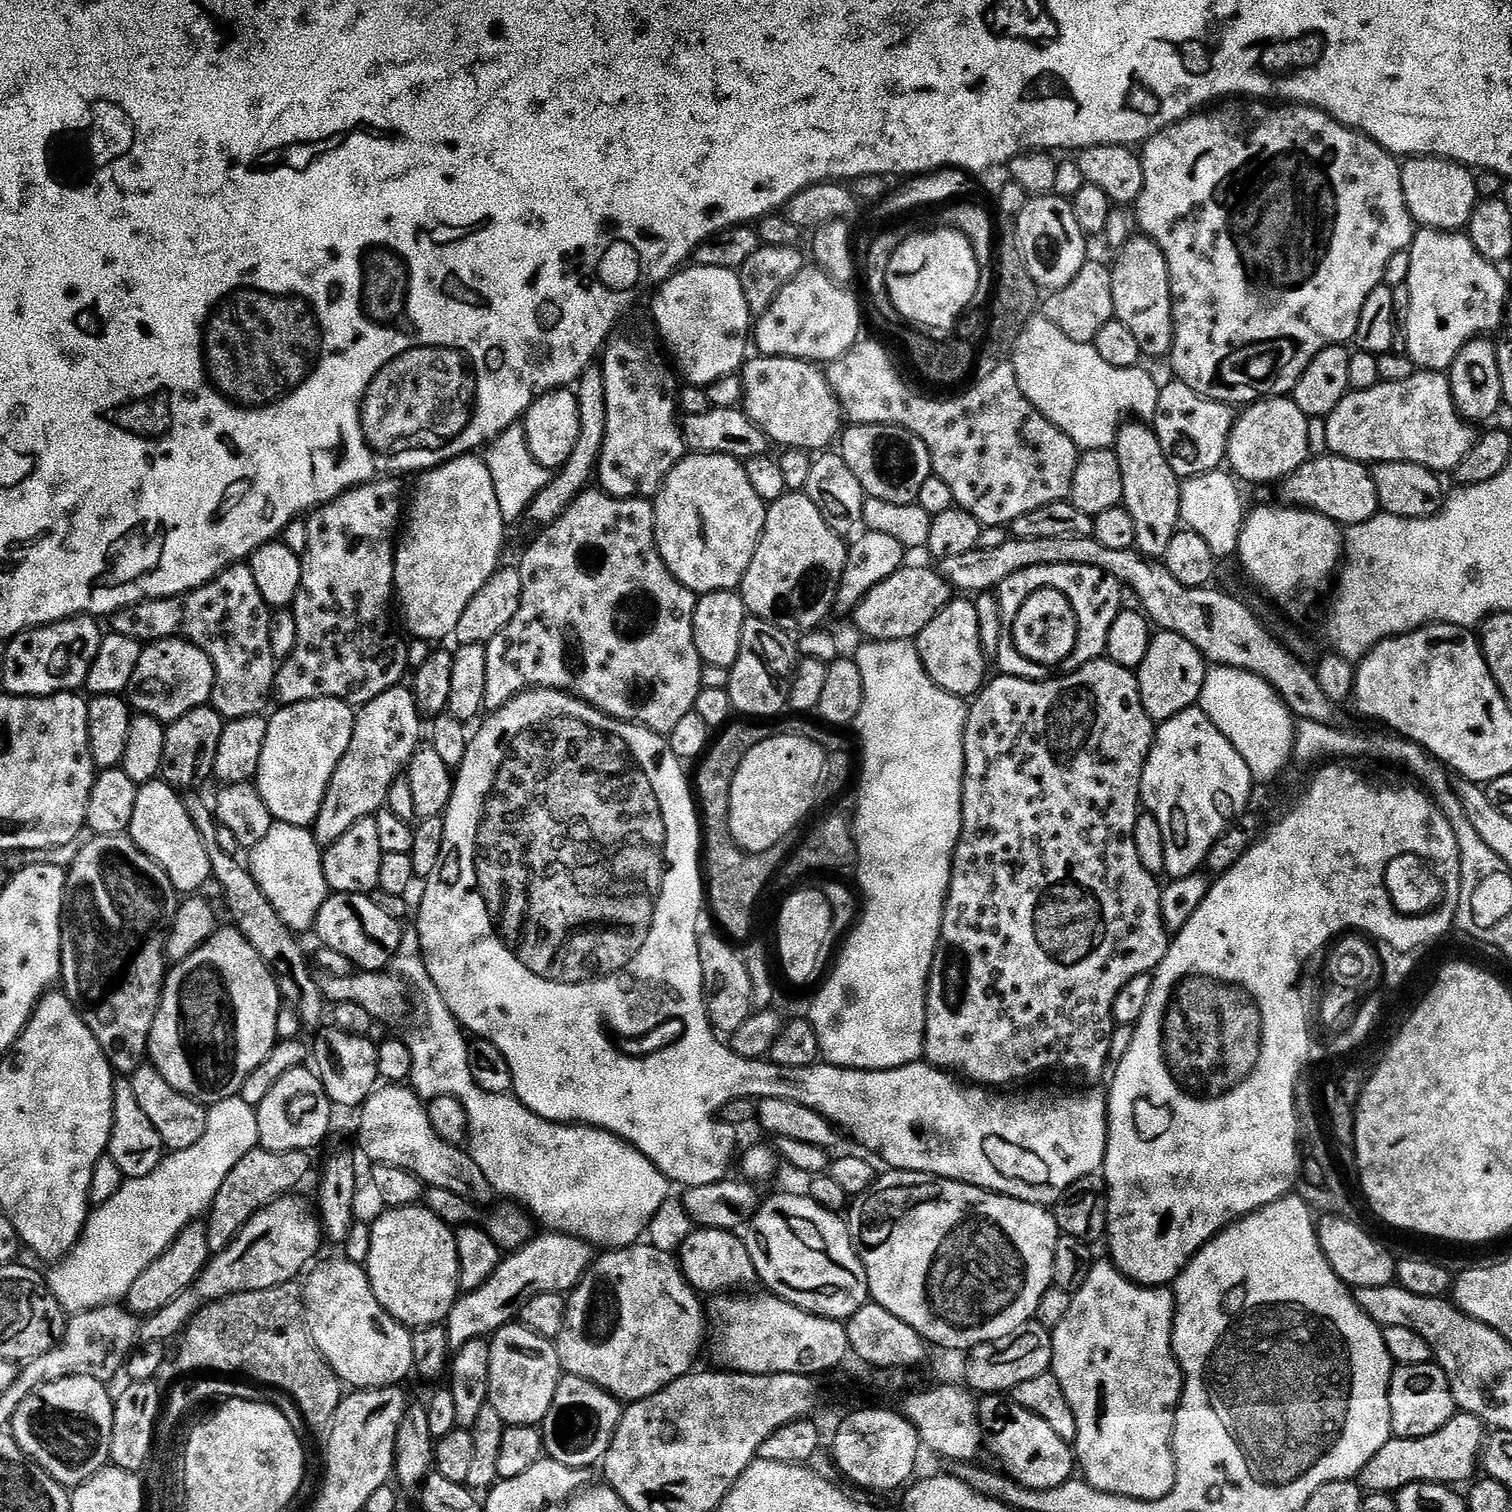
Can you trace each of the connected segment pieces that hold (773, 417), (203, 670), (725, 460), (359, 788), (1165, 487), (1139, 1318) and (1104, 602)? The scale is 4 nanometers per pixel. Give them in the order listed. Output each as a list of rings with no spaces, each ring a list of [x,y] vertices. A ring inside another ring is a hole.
[[[751,357],[745,361],[739,377],[742,411],[749,422],[764,431],[773,445],[824,450],[832,439],[832,443],[837,439],[842,428],[842,413],[836,397],[825,394],[821,400],[815,400],[816,392],[825,391],[824,376],[772,376],[772,362],[758,362]]]
[[[179,638],[154,640],[140,649],[138,666],[134,666],[134,678],[128,683],[126,699],[139,715],[153,716],[167,726],[190,714],[190,710],[205,707],[212,699],[215,681],[214,666],[198,646]]]
[[[688,454],[671,468],[654,497],[652,521],[656,527],[656,545],[670,574],[682,586],[697,594],[731,592],[739,589],[744,581],[767,513],[766,501],[758,498],[754,486],[750,486],[750,478],[746,478],[741,461],[729,456]]]
[[[397,686],[378,694],[378,698],[374,698],[356,712],[356,725],[350,738],[350,746],[346,746],[346,754],[342,754],[338,766],[327,777],[324,794],[319,801],[320,813],[316,816],[316,828],[314,827],[317,844],[327,846],[338,842],[338,838],[342,838],[342,834],[346,834],[346,830],[350,830],[354,822],[358,822],[364,816],[375,816],[387,805],[390,786],[396,777],[407,769],[413,753],[421,747],[420,723],[422,717],[416,708],[416,700],[411,691],[404,686]]]
[[[1121,423],[1116,430],[1114,451],[1120,471],[1120,489],[1124,495],[1122,506],[1130,518],[1134,518],[1135,551],[1145,558],[1160,558],[1182,520],[1182,480],[1174,474],[1174,470],[1170,470],[1155,431],[1142,424],[1145,423]]]
[[[1111,1262],[1093,1263],[1090,1274],[1086,1274],[1086,1282],[1076,1292],[1071,1293],[1068,1309],[1060,1320],[1057,1328],[1051,1329],[1052,1334],[1052,1366],[1050,1371],[1056,1375],[1062,1386],[1062,1394],[1066,1394],[1066,1402],[1072,1411],[1071,1423],[1076,1423],[1076,1442],[1074,1441],[1074,1455],[1078,1461],[1079,1471],[1083,1479],[1090,1486],[1094,1486],[1099,1492],[1125,1496],[1129,1502],[1134,1500],[1161,1500],[1170,1494],[1170,1490],[1176,1484],[1176,1463],[1172,1453],[1172,1427],[1176,1424],[1176,1408],[1180,1404],[1182,1391],[1182,1377],[1180,1365],[1176,1363],[1176,1357],[1172,1355],[1172,1322],[1176,1317],[1174,1296],[1167,1287],[1157,1286],[1146,1288],[1142,1284],[1136,1284],[1128,1280],[1116,1269]]]
[[[1062,564],[1060,566],[1034,566],[1030,570],[1022,570],[1018,574],[1010,574],[1000,583],[998,601],[1000,604],[1000,621],[1002,622],[1002,650],[998,653],[999,671],[1006,676],[1020,676],[1024,680],[1046,680],[1057,674],[1073,672],[1086,662],[1099,660],[1105,655],[1108,646],[1110,626],[1114,626],[1114,618],[1122,610],[1120,606],[1121,584],[1110,574],[1094,566],[1078,564]],[[1048,584],[1060,586],[1060,596],[1074,608],[1074,616],[1080,616],[1080,630],[1074,630],[1070,650],[1050,662],[1034,662],[1026,656],[1018,658],[1010,648],[1006,638],[1012,638],[1012,622],[1020,610],[1022,600],[1028,600],[1028,592],[1036,592],[1036,588],[1048,588]]]

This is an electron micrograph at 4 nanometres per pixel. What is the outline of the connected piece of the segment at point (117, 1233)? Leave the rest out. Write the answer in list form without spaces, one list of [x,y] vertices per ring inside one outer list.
[[[231,1096],[211,1105],[207,1114],[206,1130],[202,1130],[202,1138],[198,1138],[194,1146],[186,1146],[186,1150],[165,1155],[163,1162],[142,1178],[125,1179],[118,1194],[114,1194],[110,1202],[89,1211],[80,1241],[63,1260],[51,1265],[52,1273],[47,1273],[46,1276],[48,1289],[65,1313],[90,1311],[123,1301],[130,1286],[138,1282],[138,1274],[142,1274],[146,1266],[150,1266],[168,1250],[183,1228],[199,1221],[211,1209],[218,1190],[222,1190],[222,1182],[226,1182],[226,1174],[230,1174],[230,1170],[234,1170],[234,1166],[238,1166],[238,1162],[242,1162],[242,1158],[246,1158],[246,1154],[250,1154],[250,1150],[259,1145],[256,1109],[242,1102],[240,1096]]]

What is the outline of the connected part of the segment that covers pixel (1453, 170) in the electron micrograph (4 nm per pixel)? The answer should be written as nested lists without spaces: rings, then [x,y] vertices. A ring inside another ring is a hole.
[[[1413,156],[1403,161],[1400,177],[1402,194],[1420,228],[1433,228],[1443,232],[1459,232],[1467,229],[1468,220],[1478,203],[1476,180],[1469,169],[1455,160],[1441,160],[1438,156]]]

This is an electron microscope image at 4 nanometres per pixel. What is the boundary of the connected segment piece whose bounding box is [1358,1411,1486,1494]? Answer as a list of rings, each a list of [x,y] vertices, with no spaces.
[[[1457,1411],[1455,1416],[1434,1434],[1426,1438],[1402,1440],[1393,1438],[1370,1458],[1370,1462],[1360,1473],[1358,1480],[1368,1492],[1395,1494],[1410,1483],[1436,1483],[1447,1486],[1471,1481],[1477,1475],[1482,1460],[1482,1449],[1486,1439],[1486,1425],[1469,1412]]]

